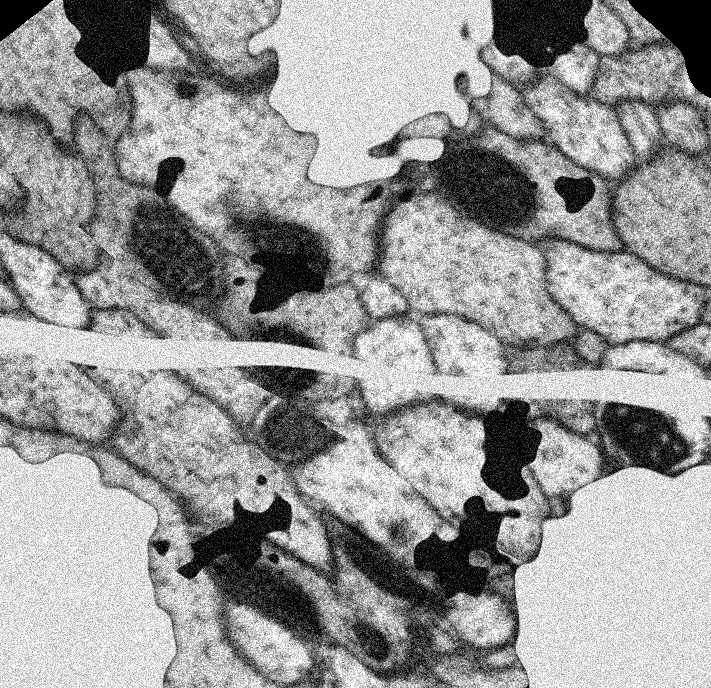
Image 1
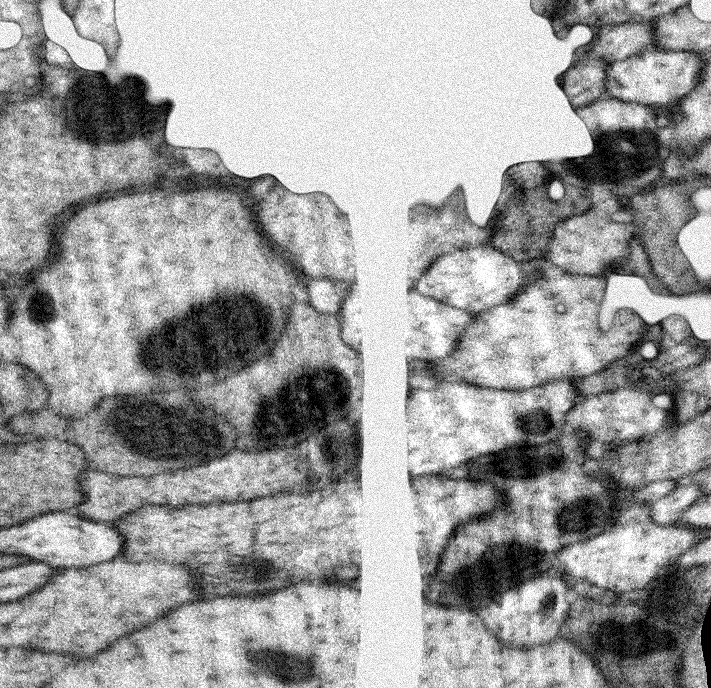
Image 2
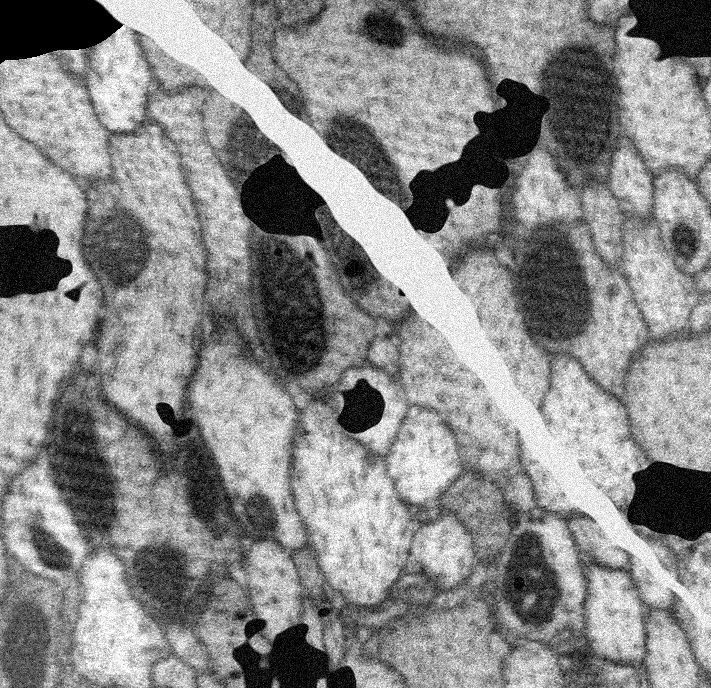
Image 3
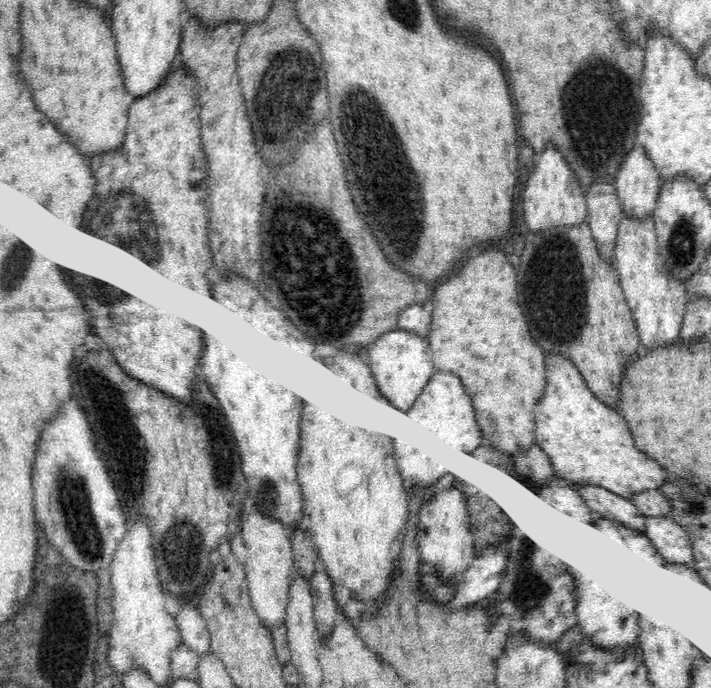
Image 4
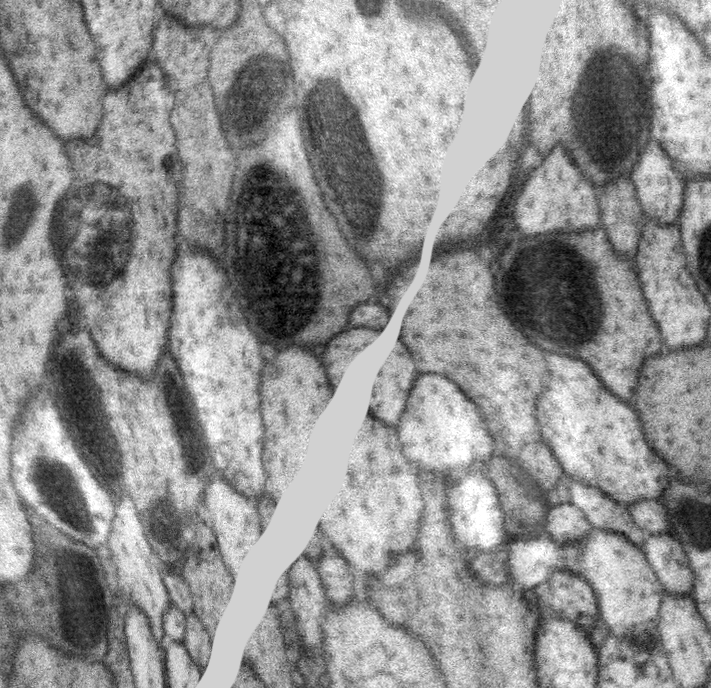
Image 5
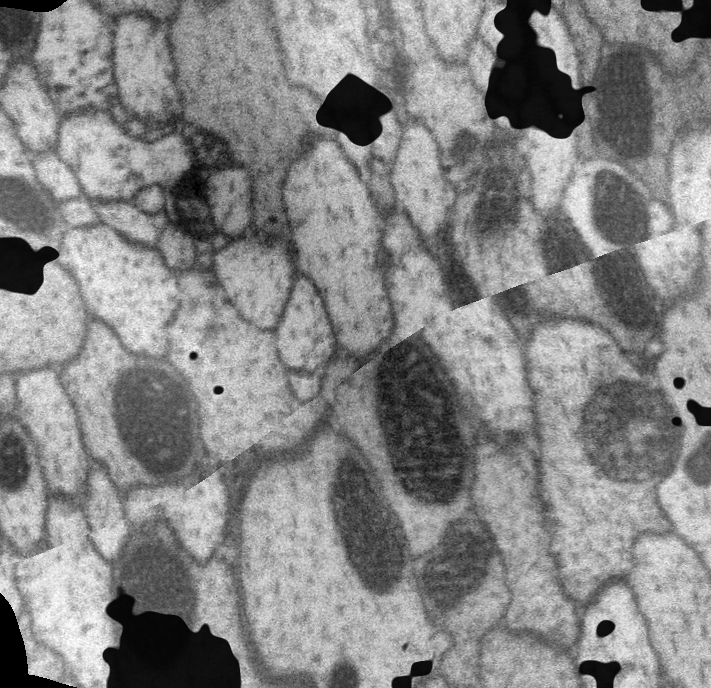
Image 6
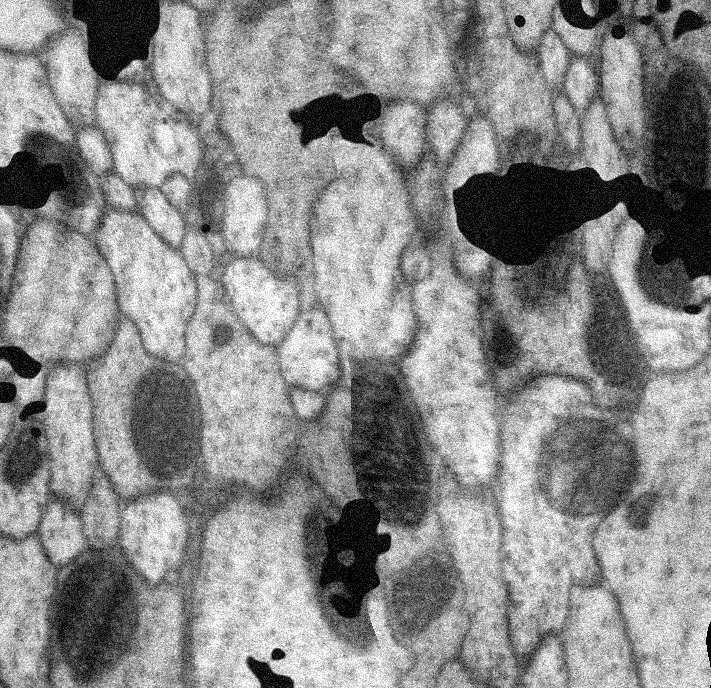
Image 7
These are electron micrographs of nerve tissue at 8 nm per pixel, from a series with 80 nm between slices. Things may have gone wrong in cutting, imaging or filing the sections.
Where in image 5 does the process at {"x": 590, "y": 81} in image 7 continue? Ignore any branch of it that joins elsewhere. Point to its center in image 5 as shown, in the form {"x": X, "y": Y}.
{"x": 172, "y": 624}

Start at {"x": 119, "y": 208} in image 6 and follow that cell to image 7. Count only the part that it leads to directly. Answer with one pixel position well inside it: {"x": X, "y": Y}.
{"x": 164, "y": 222}

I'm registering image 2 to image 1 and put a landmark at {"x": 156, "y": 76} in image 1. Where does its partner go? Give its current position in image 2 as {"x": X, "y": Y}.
{"x": 27, "y": 330}

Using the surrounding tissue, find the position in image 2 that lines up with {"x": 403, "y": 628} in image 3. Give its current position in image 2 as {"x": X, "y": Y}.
{"x": 653, "y": 278}

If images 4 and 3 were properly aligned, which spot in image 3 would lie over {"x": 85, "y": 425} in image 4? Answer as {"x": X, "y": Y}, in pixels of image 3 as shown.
{"x": 49, "y": 459}

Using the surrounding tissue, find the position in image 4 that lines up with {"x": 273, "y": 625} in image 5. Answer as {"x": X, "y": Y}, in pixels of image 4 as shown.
{"x": 266, "y": 634}

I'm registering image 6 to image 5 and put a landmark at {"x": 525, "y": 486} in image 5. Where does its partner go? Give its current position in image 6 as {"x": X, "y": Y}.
{"x": 189, "y": 219}

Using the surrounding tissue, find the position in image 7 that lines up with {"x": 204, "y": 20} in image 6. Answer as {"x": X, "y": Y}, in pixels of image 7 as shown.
{"x": 241, "y": 11}

